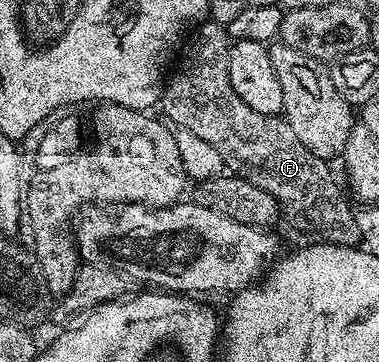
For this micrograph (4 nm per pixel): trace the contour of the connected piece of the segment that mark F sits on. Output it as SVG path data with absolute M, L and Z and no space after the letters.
M206 20L197 27L196 33L198 35L186 59L165 83L161 113L175 127L192 132L192 136L200 136L200 140L212 144L212 148L216 148L226 161L227 171L256 184L256 188L264 188L268 196L277 200L279 211L285 217L287 214L300 229L333 246L358 246L362 237L354 219L356 210L350 207L347 191L338 187L330 171L331 163L304 148L285 117L252 112L252 108L236 96L232 76L228 76L232 39L227 27Z

